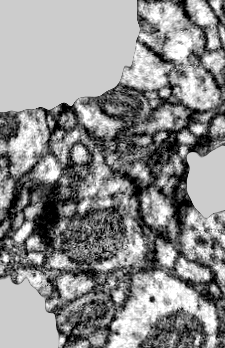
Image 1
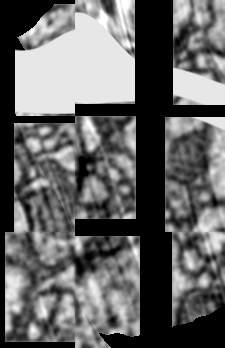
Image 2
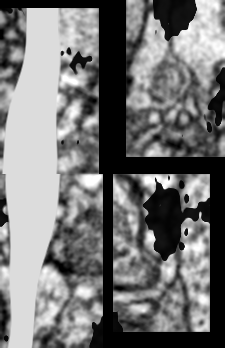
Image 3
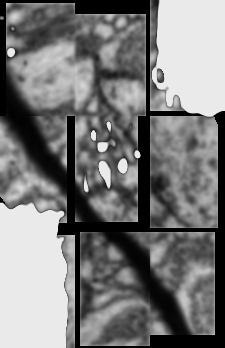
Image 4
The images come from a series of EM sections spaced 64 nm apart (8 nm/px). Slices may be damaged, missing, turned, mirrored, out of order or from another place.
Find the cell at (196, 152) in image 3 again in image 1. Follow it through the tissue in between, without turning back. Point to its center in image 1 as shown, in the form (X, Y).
(158, 212)

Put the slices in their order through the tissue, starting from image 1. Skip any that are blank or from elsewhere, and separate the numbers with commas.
1, 2, 4, 3

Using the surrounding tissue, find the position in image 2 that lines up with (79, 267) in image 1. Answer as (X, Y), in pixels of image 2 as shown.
(33, 214)

